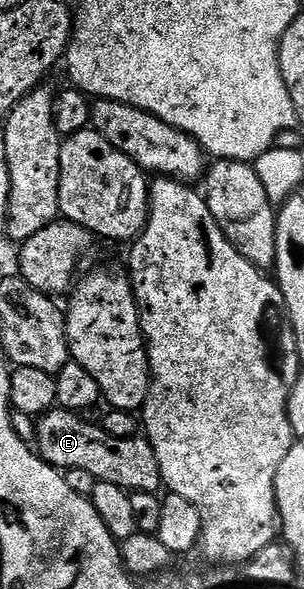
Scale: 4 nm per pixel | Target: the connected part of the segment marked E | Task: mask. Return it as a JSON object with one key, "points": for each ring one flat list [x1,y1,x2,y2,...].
{"points":[[58,407,50,409,50,411,38,418,37,425,39,425,39,430,35,433,36,439,39,440,37,452,54,469,60,471,68,469,89,471,89,475,93,475,96,481,113,483,117,487,126,489,131,493,158,494,160,492,159,489,163,485,161,467,157,463,157,455,146,436,136,435,134,437,126,437,125,439,117,439,113,435,106,433,102,424,86,422,82,415,72,413,69,409,60,409]]}

